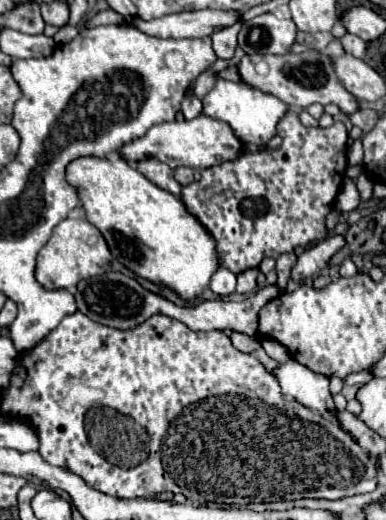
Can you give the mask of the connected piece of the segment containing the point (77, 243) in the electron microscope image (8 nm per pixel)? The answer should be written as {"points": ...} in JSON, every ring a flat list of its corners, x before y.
{"points":[[68,217,54,227,50,241,38,253,36,279,46,289,70,289,70,291,74,291,78,281,104,273,110,261,112,261,112,253,106,245,102,233,82,217]]}

